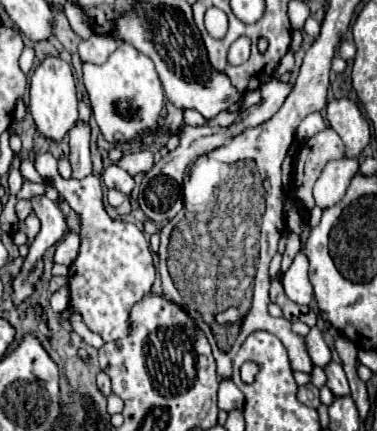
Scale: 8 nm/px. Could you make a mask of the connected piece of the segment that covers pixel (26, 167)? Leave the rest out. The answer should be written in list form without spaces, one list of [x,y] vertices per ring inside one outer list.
[[[22,159],[22,163],[20,163],[20,173],[22,173],[24,179],[34,181],[34,183],[40,183],[40,175],[38,175],[38,171],[34,169],[32,159]]]

